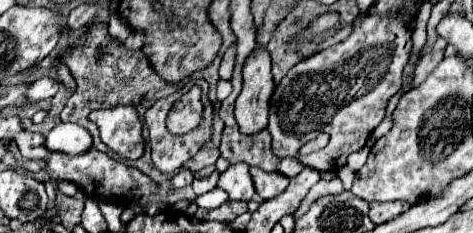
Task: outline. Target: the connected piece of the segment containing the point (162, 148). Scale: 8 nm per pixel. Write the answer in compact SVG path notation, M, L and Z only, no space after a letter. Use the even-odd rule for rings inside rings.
M191 79L180 89L180 91L177 90L173 94L165 98L161 98L155 102L153 108L149 108L149 110L147 110L147 114L145 114L145 124L149 126L149 144L151 144L151 158L153 158L153 164L155 164L155 166L157 166L161 172L175 172L175 170L179 170L179 168L181 168L181 166L183 166L183 164L185 164L189 158L193 158L193 156L197 154L197 150L201 148L201 144L203 144L203 142L207 142L207 140L211 138L214 108L209 100L203 112L203 122L201 122L201 126L199 126L199 128L191 130L191 132L189 132L189 134L185 134L185 136L171 136L171 134L167 132L166 117L168 115L168 112L172 108L175 101L180 99L181 96L194 85L201 87L201 91L204 93L203 97L207 95L207 92L209 92L209 85L206 81L200 79Z

